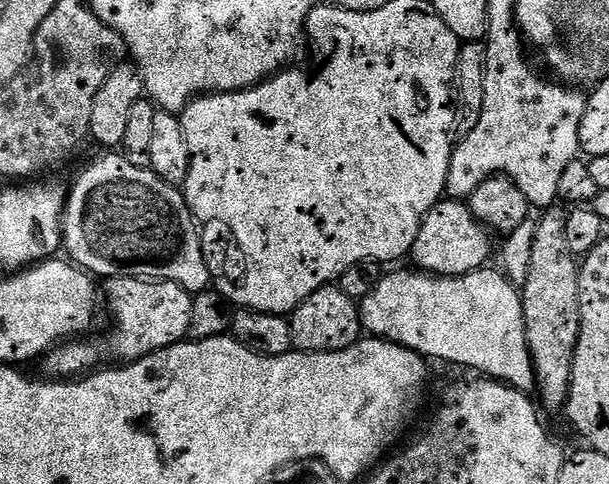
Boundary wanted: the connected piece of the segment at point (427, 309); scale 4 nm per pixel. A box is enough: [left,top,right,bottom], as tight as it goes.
[360,269,534,392]

